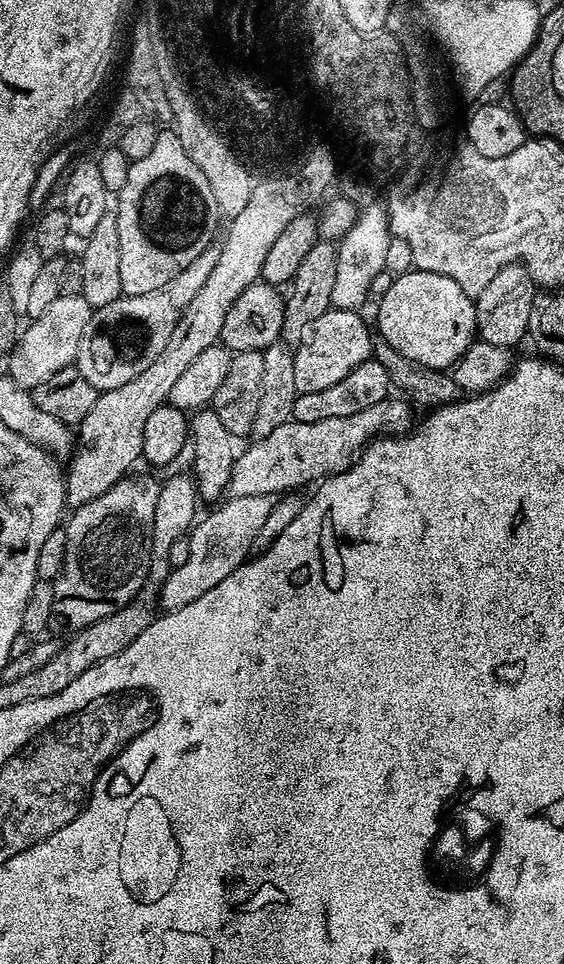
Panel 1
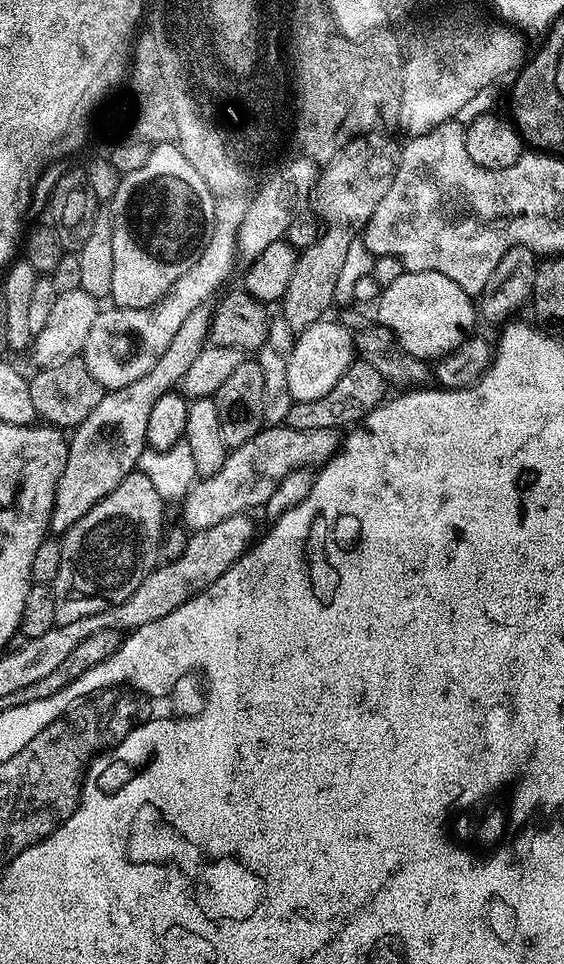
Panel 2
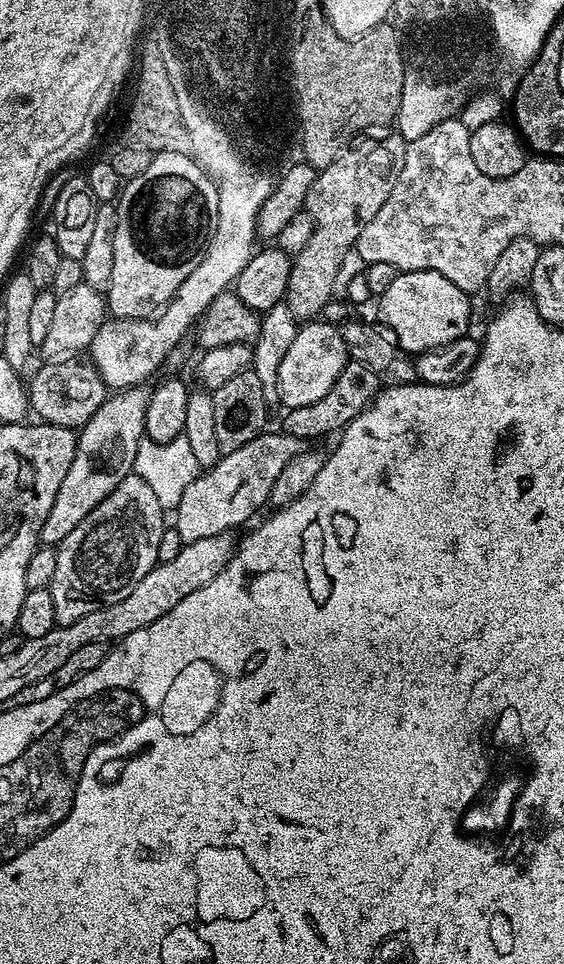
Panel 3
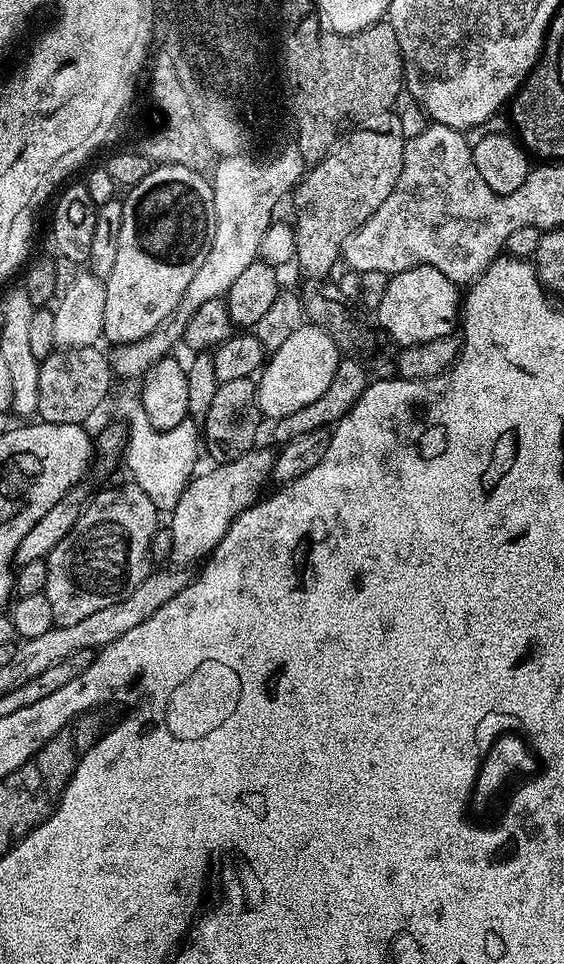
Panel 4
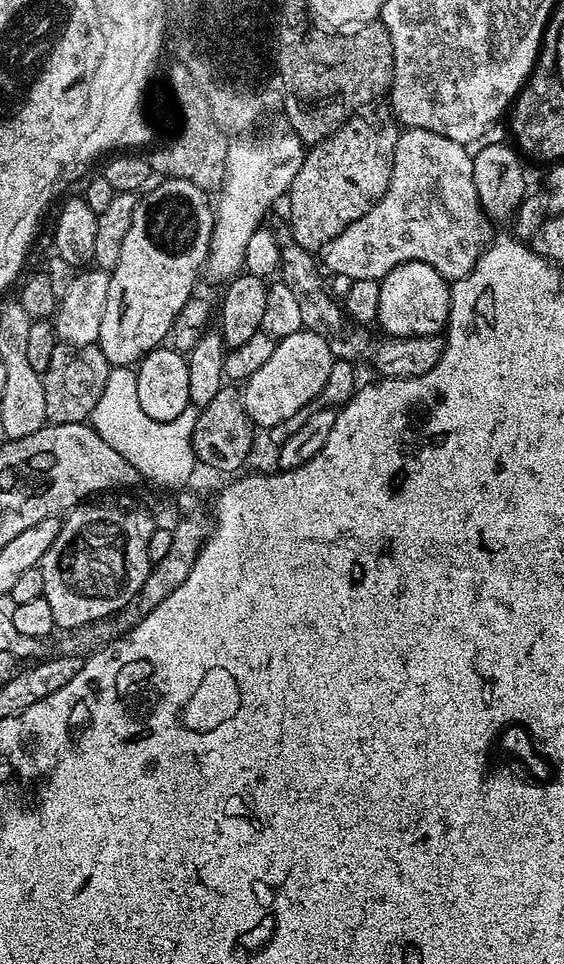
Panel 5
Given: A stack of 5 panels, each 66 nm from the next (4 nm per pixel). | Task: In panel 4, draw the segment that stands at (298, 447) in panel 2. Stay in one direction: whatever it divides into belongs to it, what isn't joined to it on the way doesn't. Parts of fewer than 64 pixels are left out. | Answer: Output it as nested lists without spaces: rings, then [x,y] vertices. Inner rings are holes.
[[[257,446],[251,452],[242,454],[242,458],[234,458],[234,462],[216,464],[209,472],[201,471],[186,486],[182,498],[178,498],[170,513],[170,527],[174,538],[171,558],[173,565],[188,566],[184,564],[192,564],[195,560],[200,562],[212,555],[232,521],[261,499],[260,487],[269,483],[273,459],[271,451],[268,453],[263,446]]]

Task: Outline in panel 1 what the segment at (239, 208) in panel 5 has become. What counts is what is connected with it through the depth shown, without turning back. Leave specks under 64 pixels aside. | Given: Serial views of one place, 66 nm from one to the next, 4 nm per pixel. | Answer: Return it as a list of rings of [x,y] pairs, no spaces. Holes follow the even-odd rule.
[[[209,246],[194,258],[194,262],[190,262],[190,266],[186,266],[186,270],[182,270],[182,274],[178,274],[178,278],[170,278],[166,286],[150,294],[121,295],[120,299],[110,302],[110,306],[93,311],[86,334],[82,334],[74,367],[86,382],[90,382],[90,386],[96,388],[97,393],[109,392],[130,382],[130,378],[138,378],[138,374],[142,374],[158,354],[162,354],[166,342],[170,342],[170,334],[174,334],[174,326],[178,326],[178,318],[182,318],[194,294],[198,294],[206,278],[210,278],[219,254],[219,247]]]

